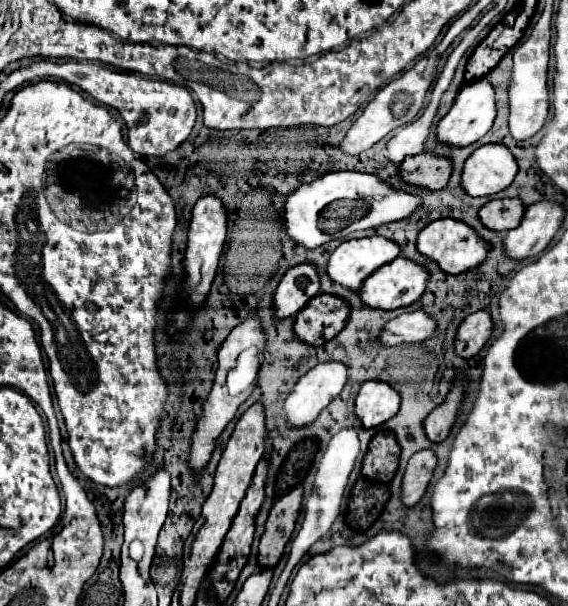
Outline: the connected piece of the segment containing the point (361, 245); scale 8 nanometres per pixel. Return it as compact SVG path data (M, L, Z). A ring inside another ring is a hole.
M355 238L343 242L331 252L325 272L333 282L357 292L369 274L383 264L393 262L397 256L399 246L387 238Z

